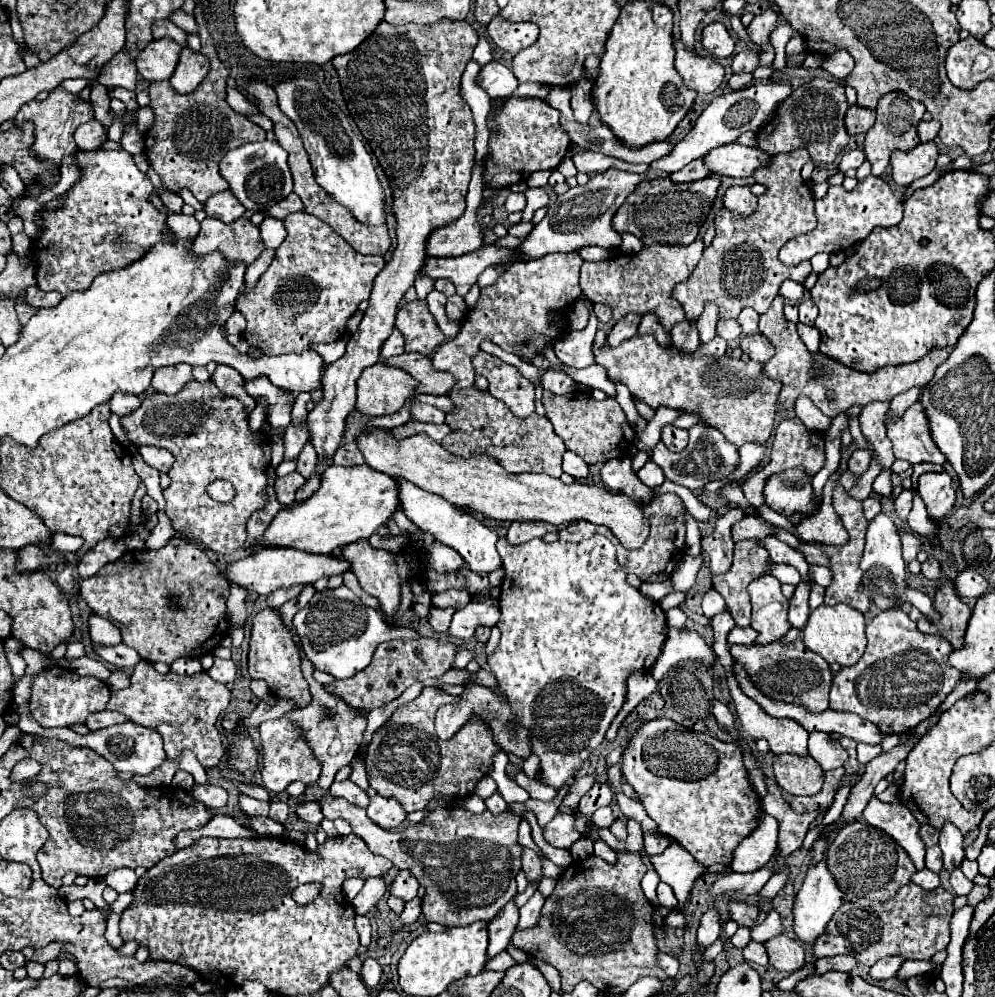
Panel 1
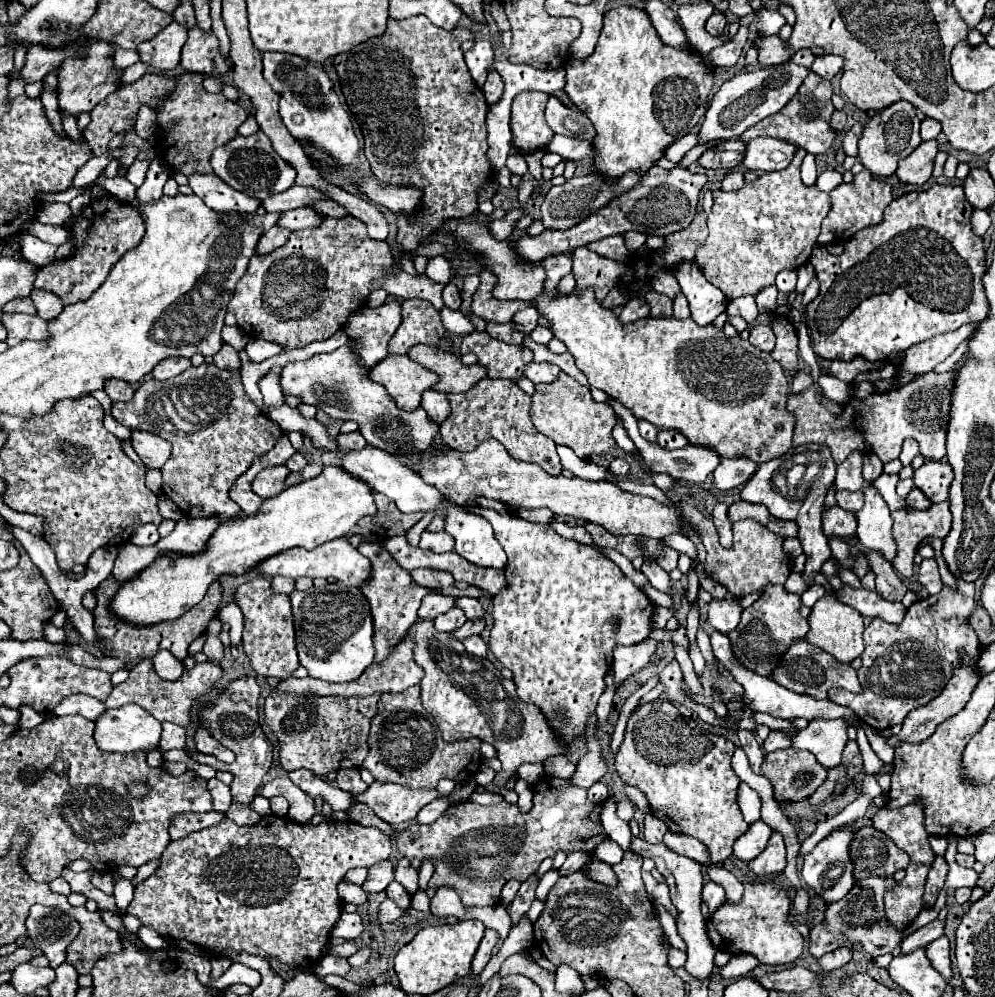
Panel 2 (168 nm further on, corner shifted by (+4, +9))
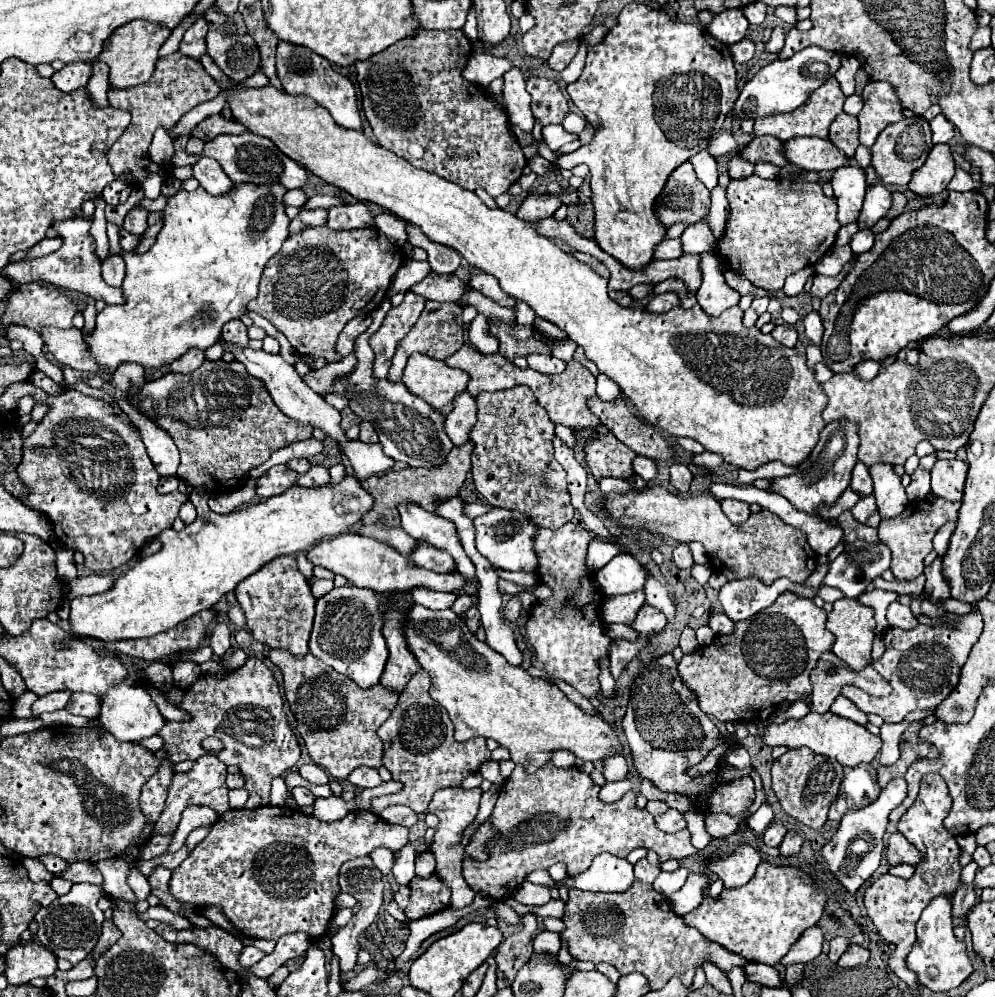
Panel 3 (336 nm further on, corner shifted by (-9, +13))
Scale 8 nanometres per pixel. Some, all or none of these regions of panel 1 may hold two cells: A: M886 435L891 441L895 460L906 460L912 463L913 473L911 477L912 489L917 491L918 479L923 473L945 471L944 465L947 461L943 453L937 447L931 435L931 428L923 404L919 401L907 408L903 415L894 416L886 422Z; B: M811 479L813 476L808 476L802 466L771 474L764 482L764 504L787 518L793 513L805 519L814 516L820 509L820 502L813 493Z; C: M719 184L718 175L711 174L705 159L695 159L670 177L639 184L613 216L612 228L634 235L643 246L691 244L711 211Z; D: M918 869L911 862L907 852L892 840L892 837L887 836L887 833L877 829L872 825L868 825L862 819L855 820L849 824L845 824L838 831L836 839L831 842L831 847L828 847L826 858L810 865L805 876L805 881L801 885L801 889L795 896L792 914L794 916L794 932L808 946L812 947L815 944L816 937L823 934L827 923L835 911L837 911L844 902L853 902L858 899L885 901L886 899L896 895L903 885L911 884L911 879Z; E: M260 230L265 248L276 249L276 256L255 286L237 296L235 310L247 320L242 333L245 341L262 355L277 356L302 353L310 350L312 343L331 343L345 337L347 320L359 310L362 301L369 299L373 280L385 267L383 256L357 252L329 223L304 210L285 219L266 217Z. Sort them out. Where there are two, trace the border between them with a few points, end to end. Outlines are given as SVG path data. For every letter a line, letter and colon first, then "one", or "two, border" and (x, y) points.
A: two, border (912, 464), (915, 462), (931, 462), (941, 465)
B: one
C: two, border (712, 175), (689, 182), (675, 182), (669, 178)
D: two, border (826, 858), (826, 865), (836, 880), (837, 886), (843, 894), (844, 901)
E: two, border (282, 219), (287, 234), (276, 249)

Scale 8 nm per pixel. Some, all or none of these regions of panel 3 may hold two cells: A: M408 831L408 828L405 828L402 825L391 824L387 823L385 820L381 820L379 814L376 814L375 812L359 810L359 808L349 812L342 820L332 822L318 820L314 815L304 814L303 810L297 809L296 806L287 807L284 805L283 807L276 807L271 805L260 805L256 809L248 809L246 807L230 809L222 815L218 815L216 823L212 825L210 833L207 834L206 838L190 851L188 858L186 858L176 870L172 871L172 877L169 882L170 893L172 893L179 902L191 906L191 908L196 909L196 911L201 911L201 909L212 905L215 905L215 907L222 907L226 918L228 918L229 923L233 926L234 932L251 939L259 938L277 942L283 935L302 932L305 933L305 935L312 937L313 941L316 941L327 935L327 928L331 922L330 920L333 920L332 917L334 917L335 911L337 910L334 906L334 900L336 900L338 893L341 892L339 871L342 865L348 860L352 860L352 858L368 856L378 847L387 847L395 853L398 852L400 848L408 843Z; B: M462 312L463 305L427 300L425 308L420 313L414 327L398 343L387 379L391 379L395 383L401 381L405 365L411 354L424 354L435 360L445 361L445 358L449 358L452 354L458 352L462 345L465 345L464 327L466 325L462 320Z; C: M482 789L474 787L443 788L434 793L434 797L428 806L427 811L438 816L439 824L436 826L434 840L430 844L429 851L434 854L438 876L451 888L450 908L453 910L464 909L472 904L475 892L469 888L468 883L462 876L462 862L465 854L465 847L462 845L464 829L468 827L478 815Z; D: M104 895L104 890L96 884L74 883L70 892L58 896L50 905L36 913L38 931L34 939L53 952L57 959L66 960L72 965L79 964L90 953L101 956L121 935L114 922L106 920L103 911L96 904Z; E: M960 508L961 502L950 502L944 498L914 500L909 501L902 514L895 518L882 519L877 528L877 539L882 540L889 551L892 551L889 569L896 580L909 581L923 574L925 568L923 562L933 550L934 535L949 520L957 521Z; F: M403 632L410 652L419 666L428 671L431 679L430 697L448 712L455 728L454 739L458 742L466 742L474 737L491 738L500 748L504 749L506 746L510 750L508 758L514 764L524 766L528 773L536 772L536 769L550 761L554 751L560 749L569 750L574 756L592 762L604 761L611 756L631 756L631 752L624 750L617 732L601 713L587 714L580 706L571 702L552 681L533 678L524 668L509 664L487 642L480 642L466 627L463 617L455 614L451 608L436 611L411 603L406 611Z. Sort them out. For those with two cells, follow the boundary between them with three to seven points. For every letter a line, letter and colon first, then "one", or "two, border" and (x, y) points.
A: one
B: one
C: one
D: two, border (104, 918), (99, 937), (91, 953)
E: one
F: one

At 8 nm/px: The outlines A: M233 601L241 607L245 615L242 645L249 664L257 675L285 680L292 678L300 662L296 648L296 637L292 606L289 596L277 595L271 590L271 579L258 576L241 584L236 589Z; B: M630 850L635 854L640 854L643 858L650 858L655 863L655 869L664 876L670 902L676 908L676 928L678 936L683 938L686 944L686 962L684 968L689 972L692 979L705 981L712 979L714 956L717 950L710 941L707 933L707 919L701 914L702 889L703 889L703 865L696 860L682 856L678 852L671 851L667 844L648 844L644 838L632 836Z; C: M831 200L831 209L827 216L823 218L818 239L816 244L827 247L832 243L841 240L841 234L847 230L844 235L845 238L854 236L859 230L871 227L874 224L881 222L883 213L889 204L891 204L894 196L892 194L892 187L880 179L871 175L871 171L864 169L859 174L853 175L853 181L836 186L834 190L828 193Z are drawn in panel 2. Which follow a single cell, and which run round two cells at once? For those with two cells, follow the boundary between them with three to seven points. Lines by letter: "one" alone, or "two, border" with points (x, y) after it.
A: one
B: one
C: one

